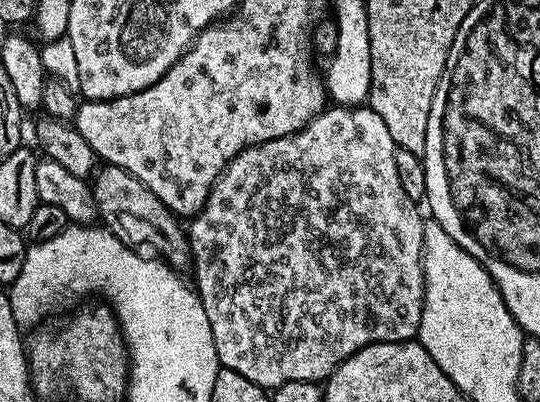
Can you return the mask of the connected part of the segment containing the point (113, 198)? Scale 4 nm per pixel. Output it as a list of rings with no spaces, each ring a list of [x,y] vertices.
[[[108,164],[102,165],[92,175],[91,185],[100,221],[118,238],[137,248],[141,248],[144,242],[154,246],[158,250],[154,251],[174,268],[190,265],[191,253],[186,227],[177,223],[180,222],[178,215],[168,210],[163,200],[159,200],[159,196],[151,192],[151,188],[147,188],[138,178],[131,176],[131,172]]]

